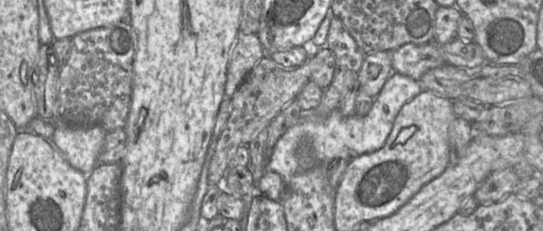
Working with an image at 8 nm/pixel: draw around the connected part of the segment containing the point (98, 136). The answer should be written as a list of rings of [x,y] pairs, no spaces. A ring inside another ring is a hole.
[[[57,125],[52,140],[72,167],[88,175],[97,165],[106,134],[99,125]]]

